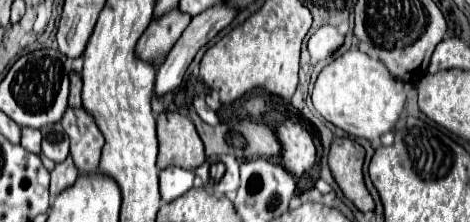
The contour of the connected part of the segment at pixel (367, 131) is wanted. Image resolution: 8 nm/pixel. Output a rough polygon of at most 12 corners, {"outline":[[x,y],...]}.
{"outline":[[349,49],[319,73],[317,113],[375,139],[399,119],[405,83]]}

